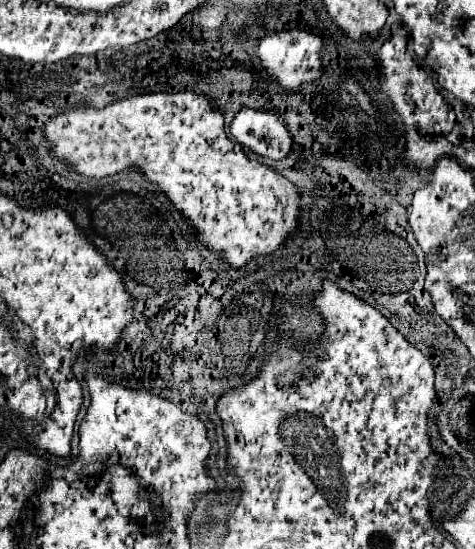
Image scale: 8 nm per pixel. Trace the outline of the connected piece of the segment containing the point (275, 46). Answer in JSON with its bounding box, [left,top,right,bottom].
[256,29,322,89]

